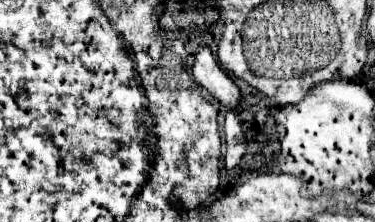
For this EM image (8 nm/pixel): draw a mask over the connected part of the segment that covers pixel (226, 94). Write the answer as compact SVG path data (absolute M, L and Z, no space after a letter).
M201 46L195 64L193 64L193 78L199 86L203 86L215 100L219 100L227 110L235 112L241 102L241 92L235 82L221 70L217 58L211 54L207 46Z

